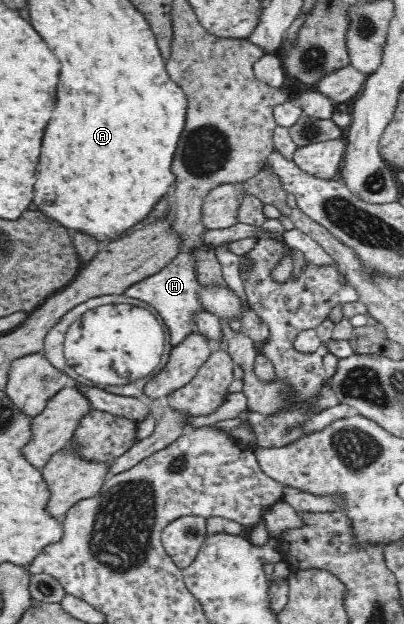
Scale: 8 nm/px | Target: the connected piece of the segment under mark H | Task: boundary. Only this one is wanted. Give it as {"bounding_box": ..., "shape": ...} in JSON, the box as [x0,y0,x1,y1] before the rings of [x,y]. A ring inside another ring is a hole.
{"bounding_box":[123,253,204,346],"shape":[[[178,253],[170,262],[167,262],[158,272],[144,280],[129,286],[123,293],[128,297],[146,301],[156,308],[162,316],[170,333],[170,344],[176,346],[189,332],[197,330],[193,321],[194,311],[204,311],[201,308],[196,293],[200,283],[194,272],[194,259],[191,253]]]}

